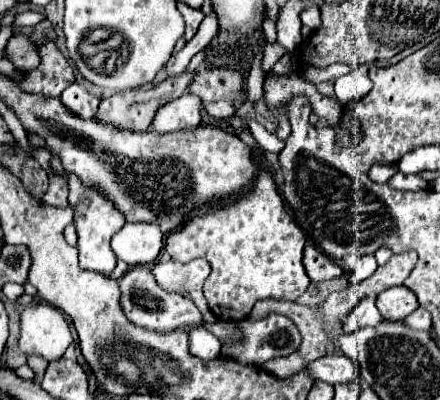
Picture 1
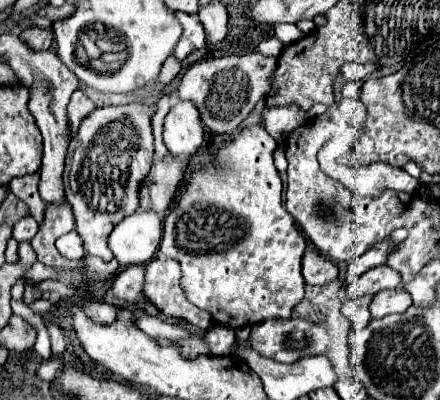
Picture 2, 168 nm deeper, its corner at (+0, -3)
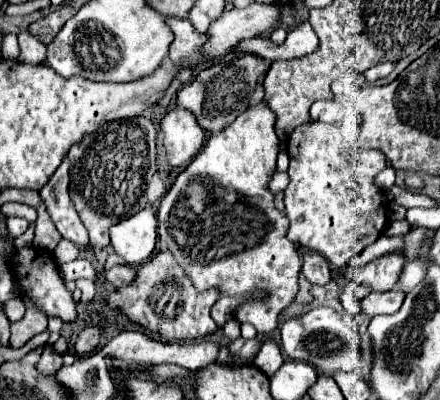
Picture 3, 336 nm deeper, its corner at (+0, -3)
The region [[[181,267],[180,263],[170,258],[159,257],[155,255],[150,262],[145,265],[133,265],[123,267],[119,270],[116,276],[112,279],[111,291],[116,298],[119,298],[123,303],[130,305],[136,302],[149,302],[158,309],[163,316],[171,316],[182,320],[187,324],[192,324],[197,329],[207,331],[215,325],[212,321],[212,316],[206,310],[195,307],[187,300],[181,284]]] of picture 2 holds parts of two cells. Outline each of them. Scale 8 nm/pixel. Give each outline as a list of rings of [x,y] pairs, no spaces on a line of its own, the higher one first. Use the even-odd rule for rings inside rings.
[[[156,254],[145,264],[143,296],[163,316],[177,318],[203,332],[210,330],[215,325],[212,316],[187,300],[180,280],[180,263]]]
[[[145,265],[123,267],[112,279],[111,291],[116,298],[130,305],[147,302],[143,296]]]

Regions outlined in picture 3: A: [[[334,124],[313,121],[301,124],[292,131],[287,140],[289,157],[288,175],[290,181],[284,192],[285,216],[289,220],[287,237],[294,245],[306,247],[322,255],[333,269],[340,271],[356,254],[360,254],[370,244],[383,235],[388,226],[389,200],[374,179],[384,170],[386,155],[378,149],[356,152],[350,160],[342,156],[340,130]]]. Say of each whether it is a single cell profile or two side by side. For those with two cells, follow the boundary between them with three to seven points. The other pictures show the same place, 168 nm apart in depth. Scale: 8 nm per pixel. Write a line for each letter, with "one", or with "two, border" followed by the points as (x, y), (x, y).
A: one

